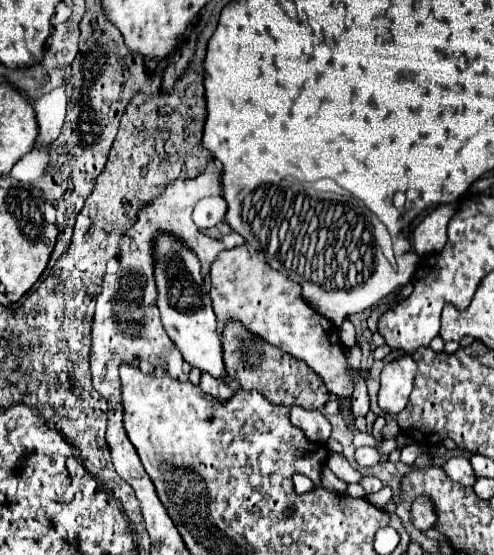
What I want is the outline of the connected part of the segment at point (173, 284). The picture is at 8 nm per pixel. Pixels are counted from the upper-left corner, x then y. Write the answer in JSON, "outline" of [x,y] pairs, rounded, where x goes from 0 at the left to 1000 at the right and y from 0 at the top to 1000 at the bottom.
{"outline":[[[322,420],[310,431],[310,470],[318,510],[318,553],[326,560],[326,582],[338,604],[387,661],[399,661],[431,679],[455,679],[447,611],[439,604],[439,575],[427,553],[427,535],[411,517],[399,456],[350,420]]]}

